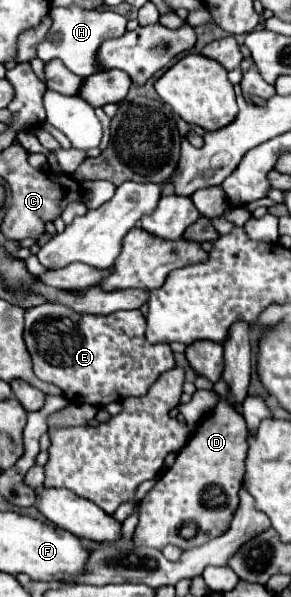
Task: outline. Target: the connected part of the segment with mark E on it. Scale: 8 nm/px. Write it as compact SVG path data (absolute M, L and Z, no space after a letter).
M44 303L26 311L24 343L32 357L32 369L42 381L54 383L64 391L70 403L90 403L104 407L124 397L142 397L150 385L174 367L172 349L168 345L152 345L146 341L146 319L140 311L116 311L110 315L84 315L62 303Z

